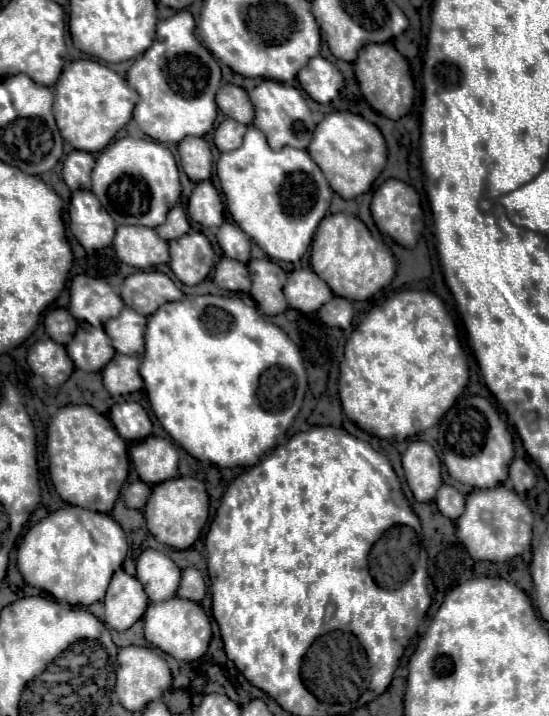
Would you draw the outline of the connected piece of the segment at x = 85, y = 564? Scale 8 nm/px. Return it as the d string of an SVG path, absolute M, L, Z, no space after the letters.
M64 506L56 512L52 512L50 516L46 516L44 520L40 520L38 524L34 524L26 532L26 536L22 538L22 544L18 548L18 570L22 572L24 580L30 586L46 590L54 598L68 602L72 606L80 606L80 604L90 606L94 602L104 600L110 578L122 566L126 552L128 552L126 534L111 515L92 512L92 510L78 508L78 506Z

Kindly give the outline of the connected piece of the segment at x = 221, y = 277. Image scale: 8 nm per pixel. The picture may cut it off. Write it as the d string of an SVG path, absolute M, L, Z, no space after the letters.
M222 258L214 270L214 282L222 290L230 292L248 292L250 290L250 274L246 264L232 260L232 258Z

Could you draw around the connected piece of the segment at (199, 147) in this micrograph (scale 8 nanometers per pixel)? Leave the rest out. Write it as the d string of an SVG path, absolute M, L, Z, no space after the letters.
M188 136L178 144L182 170L192 182L208 180L212 176L212 152L204 138Z

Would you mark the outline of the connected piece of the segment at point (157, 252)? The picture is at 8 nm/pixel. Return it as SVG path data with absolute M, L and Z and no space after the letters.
M116 228L114 238L116 256L134 268L150 268L158 264L166 264L168 258L168 242L160 240L156 230L152 228Z

